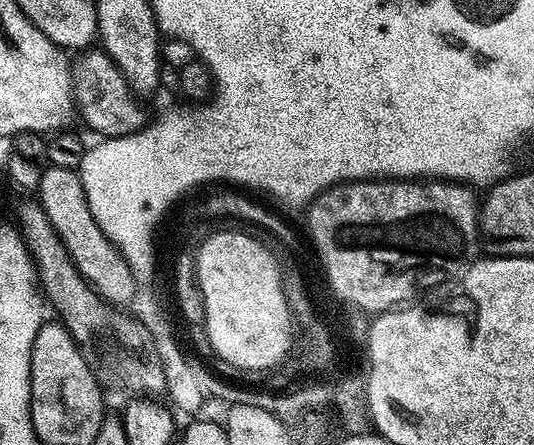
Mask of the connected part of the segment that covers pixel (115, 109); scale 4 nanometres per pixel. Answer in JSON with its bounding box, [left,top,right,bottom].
[71,51,145,138]

